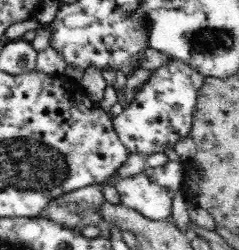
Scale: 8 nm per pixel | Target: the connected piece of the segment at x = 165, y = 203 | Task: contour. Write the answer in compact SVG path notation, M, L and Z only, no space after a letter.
M143 172L116 183L125 207L140 212L147 219L167 219L172 213L172 197L163 187L151 182Z

